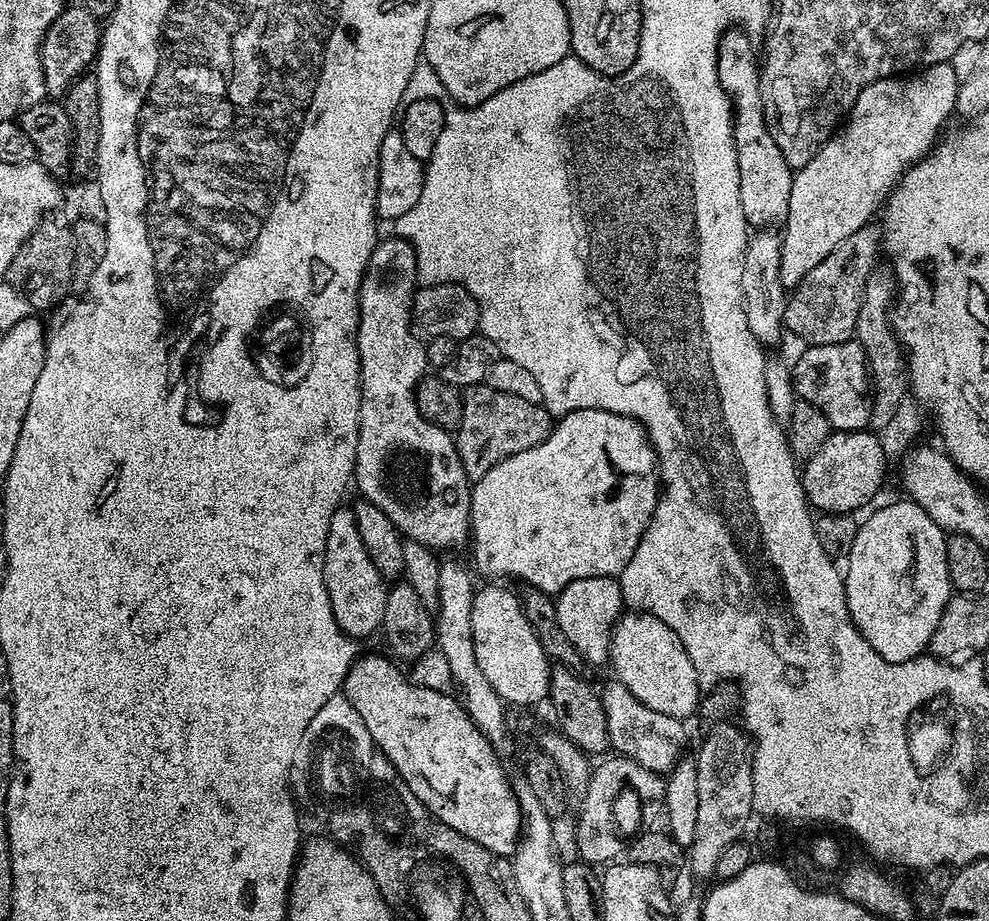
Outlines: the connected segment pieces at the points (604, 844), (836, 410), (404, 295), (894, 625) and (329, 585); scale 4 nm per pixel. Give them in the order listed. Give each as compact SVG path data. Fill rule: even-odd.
M615 755L593 767L588 790L580 803L579 822L576 826L576 846L579 856L585 863L608 864L621 857L624 842L618 837L614 820L616 800L624 790L631 789L640 800L642 810L641 827L645 831L659 832L666 824L664 811L665 786L667 781L657 772L652 772L638 762L625 756ZM620 854L620 856L619 856Z
M855 338L838 345L811 345L791 365L795 395L812 403L837 432L858 432L869 427L872 418L868 359Z
M381 239L377 243L360 283L360 321L356 327L360 359L360 433L354 488L394 522L401 536L433 550L456 548L470 536L472 489L468 475L462 470L453 433L427 421L416 405L417 385L430 368L425 341L412 330L412 303L418 291L416 255L404 240L391 239Z
M903 498L904 500L896 500L893 504L888 504L885 508L880 508L877 512L869 514L865 520L862 520L858 534L854 538L854 546L850 546L846 557L848 569L843 569L844 593L846 594L846 606L850 610L850 618L854 622L854 626L862 634L862 638L866 638L866 642L870 642L870 646L878 652L886 660L886 662L902 663L908 659L914 659L921 655L927 649L931 635L938 626L938 618L942 618L942 610L946 606L946 602L954 595L954 589L950 582L950 570L946 562L946 546L948 545L946 534L934 522L934 518L930 518L930 514L926 514L926 510L922 510L922 506L918 506L911 498Z
M351 507L336 508L334 518L330 518L330 534L326 534L324 581L326 594L330 598L330 610L347 636L361 638L381 631L389 585L374 566L370 554L366 554L366 546L362 546L358 522L354 522Z

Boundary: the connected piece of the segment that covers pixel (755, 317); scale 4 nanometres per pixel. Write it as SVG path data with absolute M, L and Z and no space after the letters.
M760 230L757 234L749 235L748 245L744 251L744 261L742 262L742 294L744 295L744 313L746 322L750 322L750 334L754 334L760 339L761 344L771 346L780 340L780 335L785 335L783 312L786 310L788 296L786 295L785 281L780 279L780 242L781 237L776 236L775 231Z

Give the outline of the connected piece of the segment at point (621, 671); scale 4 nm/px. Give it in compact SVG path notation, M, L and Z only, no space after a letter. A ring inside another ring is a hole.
M628 610L621 615L612 628L608 658L610 668L616 671L615 679L624 684L625 688L648 708L681 720L688 719L687 717L691 713L693 715L699 709L702 681L700 675L694 670L694 662L690 662L690 654L686 654L678 634L674 634L674 630L670 630L670 626L666 626L666 622L662 622L651 612Z

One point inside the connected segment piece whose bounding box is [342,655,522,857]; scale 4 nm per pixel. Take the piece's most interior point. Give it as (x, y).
(428, 736)

